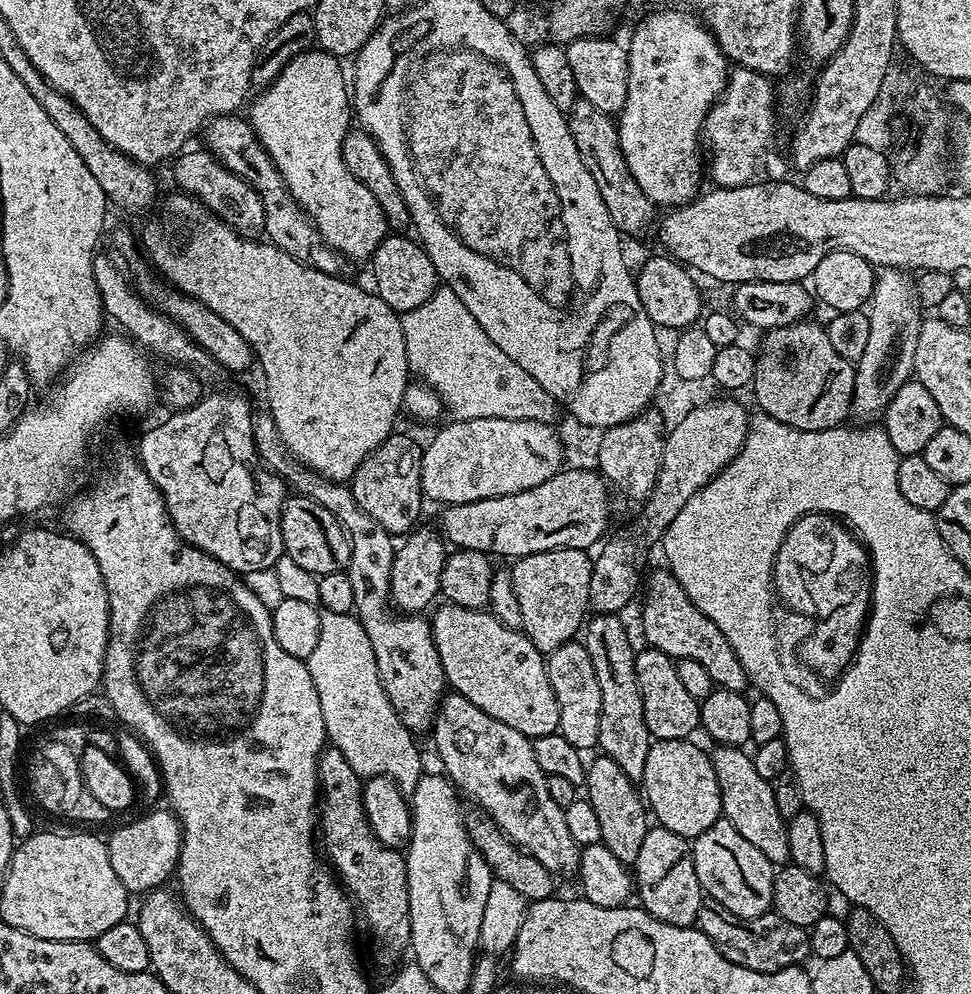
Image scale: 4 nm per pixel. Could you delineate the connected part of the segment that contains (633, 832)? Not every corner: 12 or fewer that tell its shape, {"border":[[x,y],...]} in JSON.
{"border":[[596,754],[583,787],[600,843],[635,865],[650,812],[614,758]]}

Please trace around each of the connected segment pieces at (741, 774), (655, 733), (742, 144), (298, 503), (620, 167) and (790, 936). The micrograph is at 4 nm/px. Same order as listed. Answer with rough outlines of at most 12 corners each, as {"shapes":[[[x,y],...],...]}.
{"shapes":[[[740,746],[711,749],[721,813],[774,866],[789,863],[773,785]],[[641,647],[634,670],[653,740],[687,740],[700,706],[676,661]],[[733,67],[702,133],[717,188],[751,184],[776,136],[769,77]],[[285,499],[285,555],[319,578],[347,567],[352,544],[330,510]],[[577,99],[568,129],[625,237],[658,208],[634,182],[617,121]],[[700,901],[695,927],[730,962],[773,972],[803,965],[808,929],[774,910],[738,918]]]}

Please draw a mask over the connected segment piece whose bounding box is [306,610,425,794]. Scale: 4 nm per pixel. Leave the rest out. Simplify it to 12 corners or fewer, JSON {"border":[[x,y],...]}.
{"border":[[321,611],[306,663],[329,743],[411,794],[418,740],[353,613]]}

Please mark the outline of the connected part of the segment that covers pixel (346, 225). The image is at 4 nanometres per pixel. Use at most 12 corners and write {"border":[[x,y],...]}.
{"border":[[298,53],[246,116],[324,241],[367,261],[386,225],[342,158],[350,84]]}

